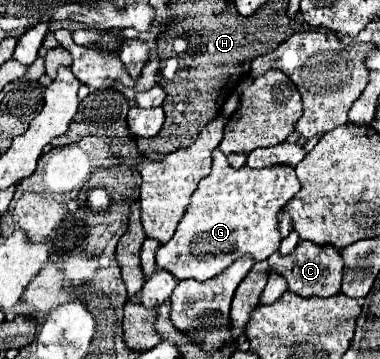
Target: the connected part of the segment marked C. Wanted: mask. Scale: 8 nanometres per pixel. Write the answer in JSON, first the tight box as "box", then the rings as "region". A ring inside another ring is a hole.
{"box":[268,240,344,298],"region":[[[304,240],[298,244],[298,248],[290,256],[280,256],[276,252],[274,256],[268,258],[268,262],[272,268],[270,272],[284,276],[288,282],[288,290],[302,296],[302,298],[312,298],[312,296],[330,298],[340,292],[344,262],[342,262],[340,252],[334,248],[318,248],[316,244],[310,244]]]}

